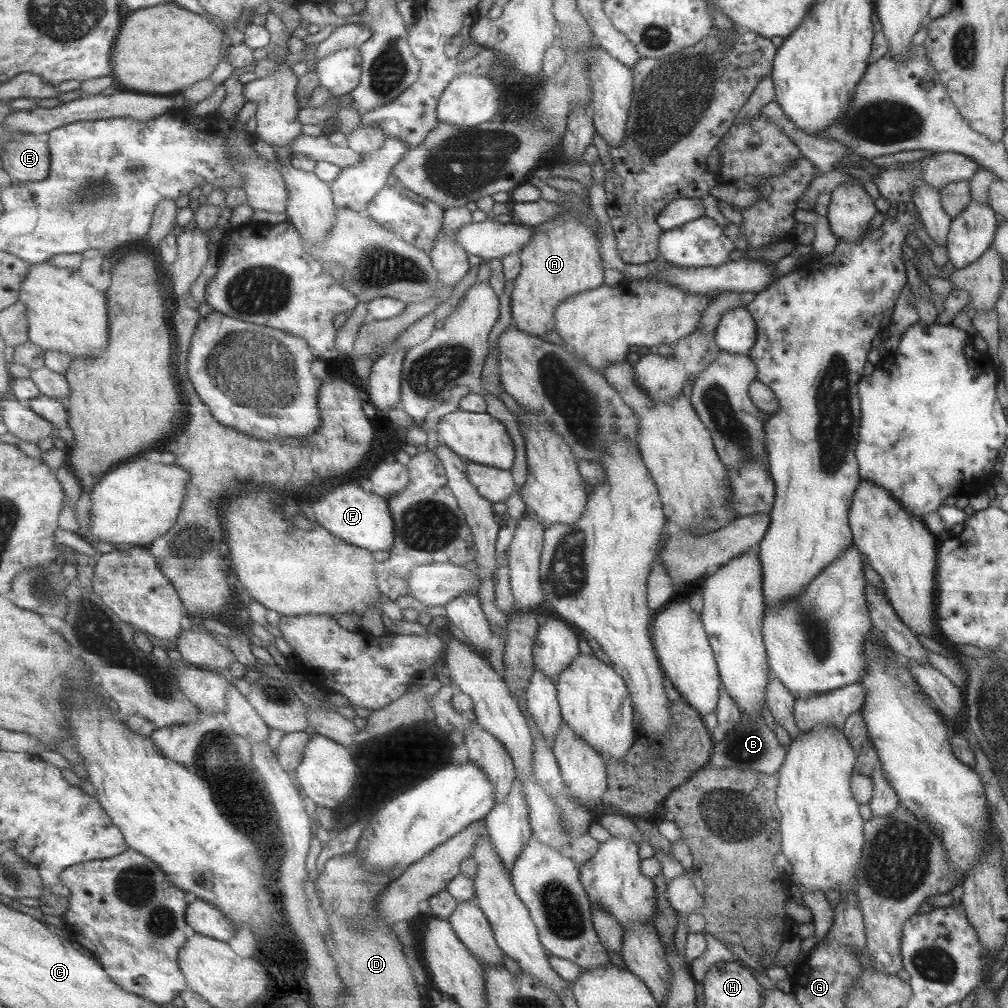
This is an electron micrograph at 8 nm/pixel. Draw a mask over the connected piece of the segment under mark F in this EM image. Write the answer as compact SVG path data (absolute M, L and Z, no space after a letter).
M350 482L334 488L334 492L315 498L313 509L317 522L336 534L338 538L373 552L389 551L396 547L396 520L392 513L391 502L386 496L366 492L358 482Z

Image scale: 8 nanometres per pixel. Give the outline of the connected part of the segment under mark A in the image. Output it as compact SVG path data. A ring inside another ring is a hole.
M575 193L564 194L569 201L559 203L566 205L569 212L537 227L535 240L521 252L524 268L516 280L512 294L513 322L524 332L534 336L546 336L554 330L558 332L558 307L569 298L605 284L607 265L602 261L596 247L596 242L600 239L591 228L581 222L581 216L591 211L587 203L589 197L576 196Z

